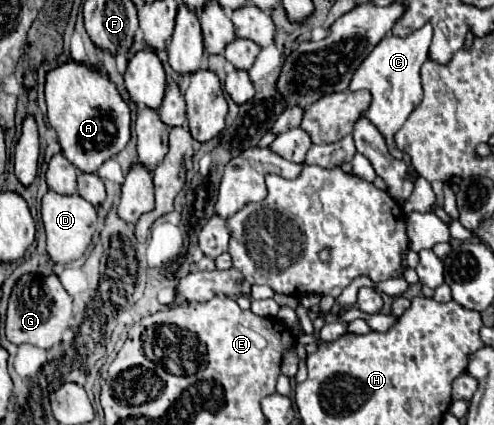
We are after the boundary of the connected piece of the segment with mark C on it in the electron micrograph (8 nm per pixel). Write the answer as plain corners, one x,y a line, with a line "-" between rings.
429,22
405,38
387,34
373,48
373,52
361,62
361,66
355,70
353,80
349,84
349,90
369,90
373,94
373,102
365,112
365,118
373,122
373,126
383,134
389,154
393,154
393,157
398,160
403,158
403,152
397,150
395,146
395,134
423,98
419,70
429,56
431,38
433,38
433,26

